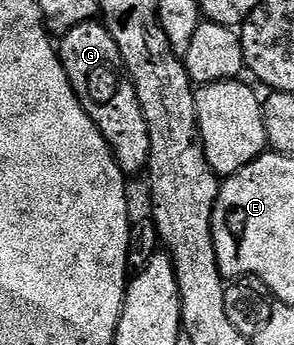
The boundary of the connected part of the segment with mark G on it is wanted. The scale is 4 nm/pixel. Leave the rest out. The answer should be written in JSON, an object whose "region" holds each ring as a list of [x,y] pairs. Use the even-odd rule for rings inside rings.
{"region":[[[98,20],[76,24],[76,28],[61,35],[56,49],[70,87],[76,92],[84,112],[88,112],[88,116],[104,136],[118,167],[127,176],[138,174],[141,170],[143,173],[150,161],[148,124],[144,120],[136,88],[130,82],[130,75],[126,73],[126,66],[122,63],[120,48],[116,48],[116,40],[112,40],[106,25]]]}

